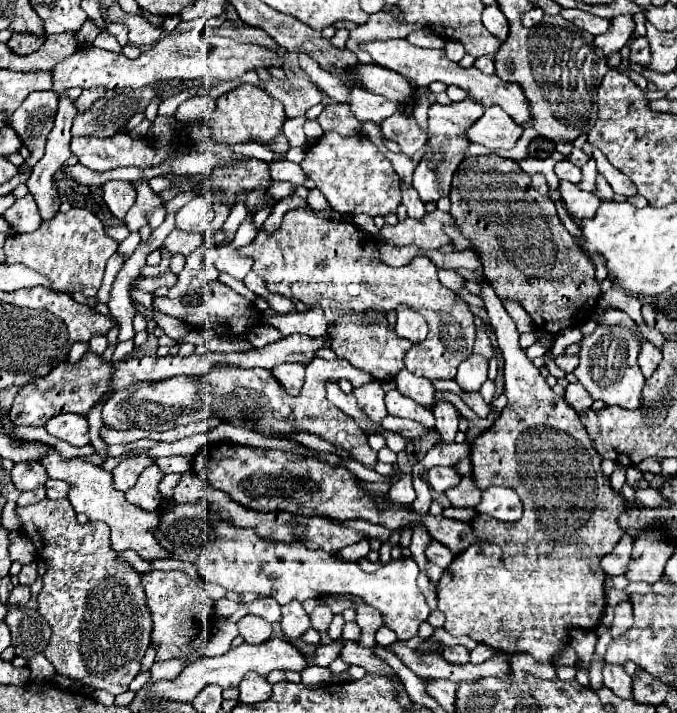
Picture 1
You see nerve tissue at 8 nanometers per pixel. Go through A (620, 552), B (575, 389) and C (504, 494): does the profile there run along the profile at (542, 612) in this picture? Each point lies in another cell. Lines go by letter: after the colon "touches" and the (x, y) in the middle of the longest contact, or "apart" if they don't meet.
A: touches (606, 554)
B: touches (570, 405)
C: touches (518, 497)

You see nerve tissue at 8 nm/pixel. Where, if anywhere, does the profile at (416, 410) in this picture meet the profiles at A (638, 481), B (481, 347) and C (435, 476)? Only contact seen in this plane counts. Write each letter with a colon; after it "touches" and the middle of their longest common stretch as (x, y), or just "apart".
A: apart
B: apart
C: apart

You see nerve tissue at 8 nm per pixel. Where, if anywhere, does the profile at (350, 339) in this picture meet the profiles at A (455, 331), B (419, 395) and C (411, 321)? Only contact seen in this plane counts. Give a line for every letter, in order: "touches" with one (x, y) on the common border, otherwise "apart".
A: touches (360, 317)
B: touches (397, 371)
C: touches (401, 337)

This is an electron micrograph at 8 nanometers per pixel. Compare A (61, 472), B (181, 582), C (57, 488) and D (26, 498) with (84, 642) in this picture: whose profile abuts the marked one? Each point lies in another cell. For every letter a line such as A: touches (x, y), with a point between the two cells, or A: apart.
A: touches (109, 533)
B: touches (147, 608)
C: touches (56, 499)
D: touches (31, 504)

